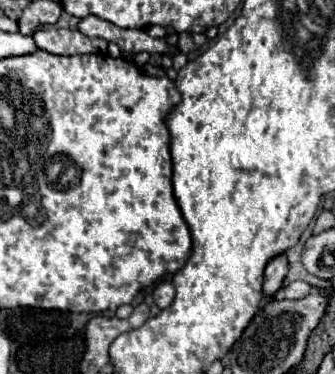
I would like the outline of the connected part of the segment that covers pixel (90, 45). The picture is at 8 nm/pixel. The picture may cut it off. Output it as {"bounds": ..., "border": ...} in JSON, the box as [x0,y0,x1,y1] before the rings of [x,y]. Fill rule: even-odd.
{"bounds":[33,28,107,56],"border":[[[43,28],[35,32],[33,36],[37,48],[59,54],[59,56],[71,56],[71,54],[91,54],[107,52],[107,40],[103,38],[87,38],[79,30],[65,30],[65,28]]]}

